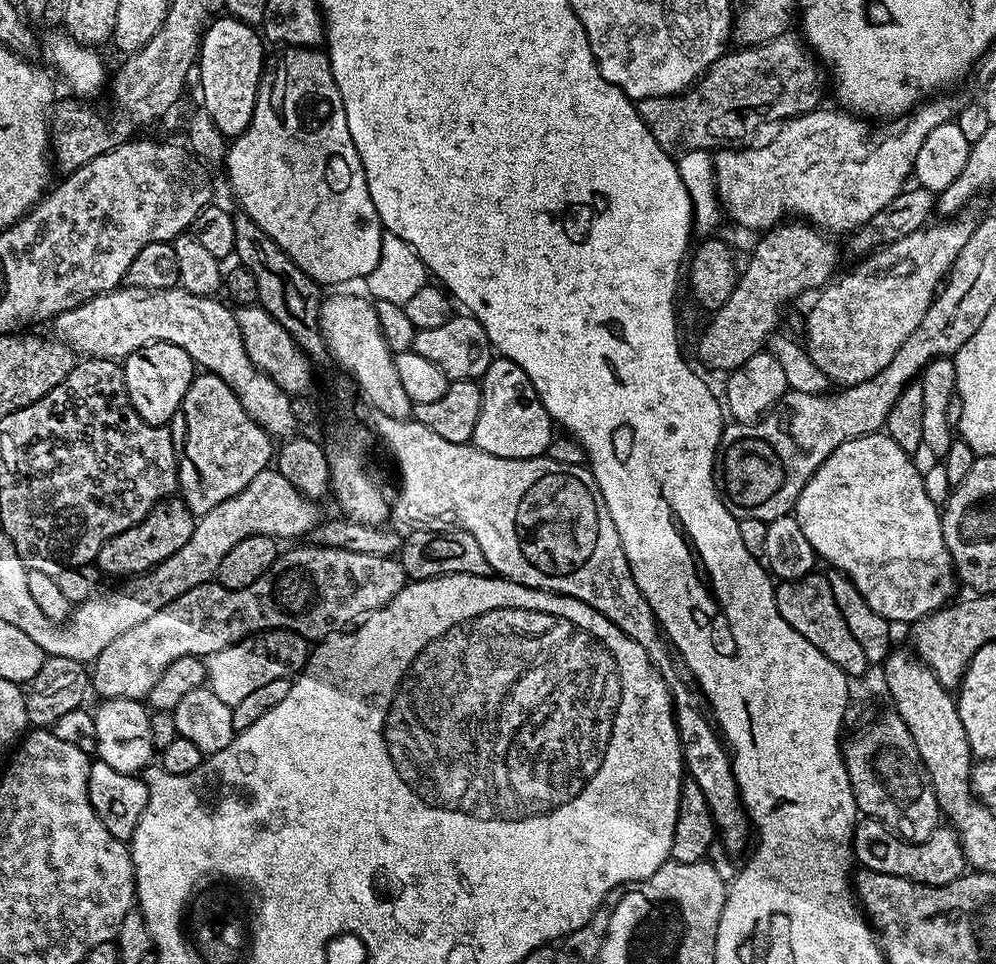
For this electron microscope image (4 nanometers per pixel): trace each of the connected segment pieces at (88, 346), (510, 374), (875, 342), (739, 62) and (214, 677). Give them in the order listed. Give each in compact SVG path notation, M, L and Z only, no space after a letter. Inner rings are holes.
M121 286L112 292L103 292L101 296L93 296L91 300L83 301L76 307L60 313L54 320L56 324L54 336L59 343L67 344L73 352L88 358L123 358L129 356L131 352L137 352L139 348L146 347L147 344L158 342L182 346L182 350L190 354L193 365L200 367L201 364L204 367L201 369L205 373L220 376L222 382L226 382L236 391L236 396L242 402L246 414L250 414L250 418L254 418L258 426L267 430L269 436L287 438L293 435L298 425L294 420L293 411L290 410L292 397L281 390L265 372L256 368L254 362L250 362L240 337L236 315L233 309L223 299L221 300L210 296L195 296L179 286L162 290Z
M493 359L492 365L482 377L480 389L482 390L482 410L478 414L478 426L474 426L474 434L471 438L471 443L475 444L478 450L486 454L494 454L498 458L514 458L515 460L529 460L547 453L554 435L554 421L542 406L522 366L518 366L512 360Z
M965 210L955 218L944 218L937 222L929 223L927 226L920 228L914 234L906 234L906 238L898 238L898 242L890 242L883 248L877 248L875 252L869 252L863 257L861 264L856 264L844 277L833 279L819 293L820 296L812 304L812 309L808 312L808 325L804 328L803 339L806 341L808 356L814 362L814 366L818 366L818 370L822 370L822 374L826 374L829 381L840 383L840 386L855 386L866 382L870 378L874 378L874 374L878 374L890 362L890 358L894 358L894 354L898 354L898 346L902 346L902 342L906 342L906 338L910 338L910 334L914 334L914 330L918 330L918 322L922 322L922 314L926 314L926 310L932 304L932 300L936 297L938 289L941 287L942 281L947 277L948 271L951 270L952 264L958 258L958 250L962 250L962 246L966 246L970 234L974 234L978 223L978 216L972 213L972 210Z
M785 34L765 44L755 44L752 48L740 46L735 49L737 52L725 51L687 92L679 96L659 96L635 101L636 113L665 150L680 148L684 152L698 152L747 141L744 139L754 135L763 124L775 125L790 120L793 116L815 112L823 101L820 99L824 96L826 76L825 73L824 76L820 73L821 65L803 39L799 35L792 35Z
M273 628L259 634L249 634L238 643L226 646L207 657L206 686L211 692L218 694L221 702L226 702L231 706L242 702L242 698L247 698L251 692L258 690L258 686L262 686L265 682L274 682L274 678L291 677L299 673L308 663L309 655L309 641L293 632Z

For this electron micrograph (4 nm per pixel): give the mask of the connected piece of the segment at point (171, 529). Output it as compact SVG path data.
M184 499L159 500L150 514L142 518L142 522L130 526L130 530L122 530L122 534L110 538L100 547L94 561L95 567L100 567L108 576L128 576L127 578L149 572L166 558L170 558L174 550L179 550L186 546L186 542L190 542L196 522L197 517L193 516Z

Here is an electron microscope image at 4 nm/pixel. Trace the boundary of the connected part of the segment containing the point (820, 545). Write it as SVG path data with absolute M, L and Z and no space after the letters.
M883 431L842 442L808 479L794 509L798 526L802 526L802 534L814 546L817 557L823 563L825 560L829 569L848 576L858 586L858 594L882 618L905 626L945 607L953 599L952 587L958 584L942 534L941 509L930 502L923 489L921 469L916 469L912 460L915 459Z

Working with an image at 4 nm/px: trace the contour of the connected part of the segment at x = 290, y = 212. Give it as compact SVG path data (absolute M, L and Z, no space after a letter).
M288 46L276 61L269 63L260 78L260 89L256 95L254 114L250 118L250 126L244 133L235 137L228 145L226 168L228 164L228 184L240 203L240 208L247 219L256 223L269 238L276 243L298 265L311 280L321 286L327 284L348 284L351 280L363 281L370 275L378 264L379 255L382 253L382 240L386 231L378 218L378 210L370 198L370 190L366 186L366 174L362 162L358 158L358 150L350 138L350 126L346 126L346 110L342 106L342 94L338 94L338 86L334 82L332 64L327 55L316 48L298 48Z

